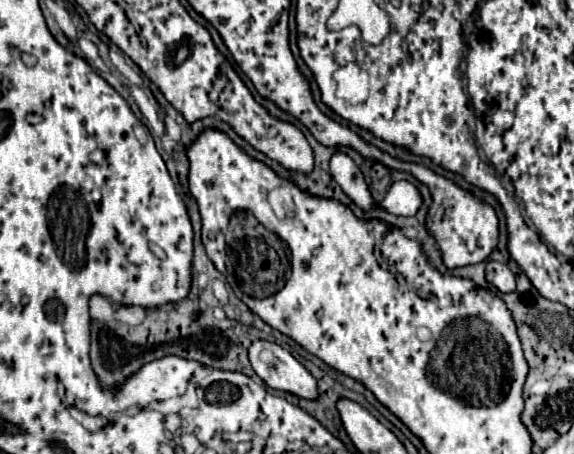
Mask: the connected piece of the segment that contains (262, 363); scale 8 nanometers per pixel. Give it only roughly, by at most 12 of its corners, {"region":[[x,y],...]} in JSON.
{"region":[[250,346],[254,372],[274,390],[316,400],[316,378],[284,348]]}

